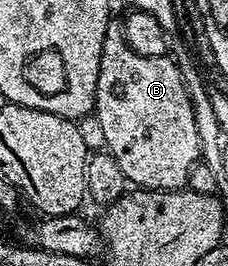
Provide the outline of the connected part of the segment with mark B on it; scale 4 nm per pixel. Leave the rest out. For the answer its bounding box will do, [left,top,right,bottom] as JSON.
[94,25,201,191]

